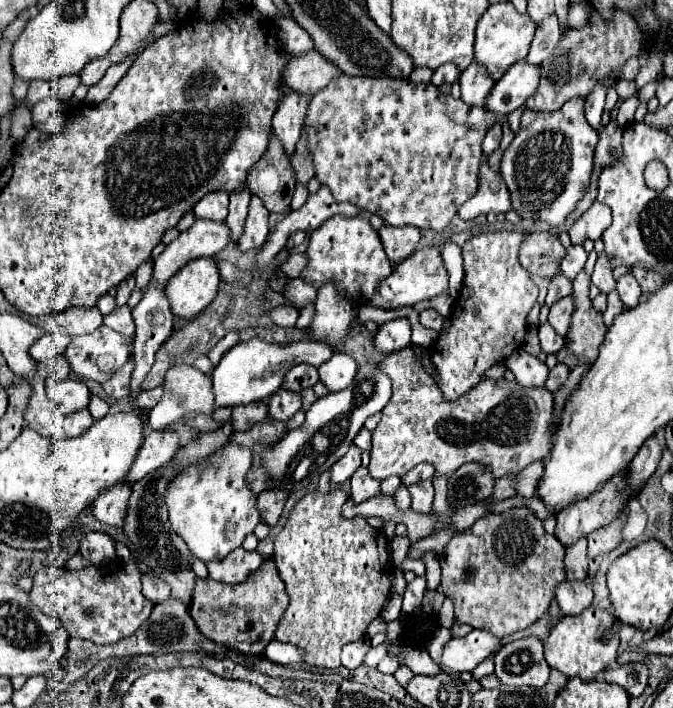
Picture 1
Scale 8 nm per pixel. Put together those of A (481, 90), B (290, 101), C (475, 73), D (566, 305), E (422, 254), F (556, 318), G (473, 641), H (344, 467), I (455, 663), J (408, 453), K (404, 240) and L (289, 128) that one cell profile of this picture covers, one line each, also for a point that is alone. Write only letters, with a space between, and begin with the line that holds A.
A C
B L
D F
E
G I
H
J
K

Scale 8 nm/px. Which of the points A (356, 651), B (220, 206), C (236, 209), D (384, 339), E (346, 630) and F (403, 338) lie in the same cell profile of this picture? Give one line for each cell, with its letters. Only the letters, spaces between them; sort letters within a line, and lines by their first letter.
A
B
C
D F
E

